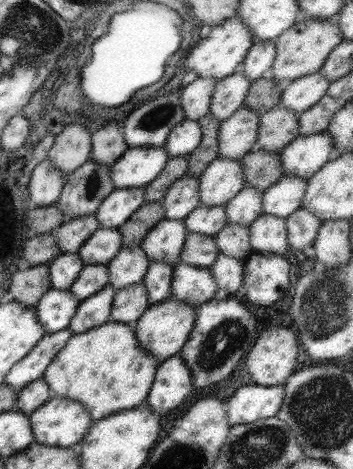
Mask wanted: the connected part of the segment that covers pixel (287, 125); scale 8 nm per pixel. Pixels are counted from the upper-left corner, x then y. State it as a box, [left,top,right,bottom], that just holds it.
[250,106,299,152]

